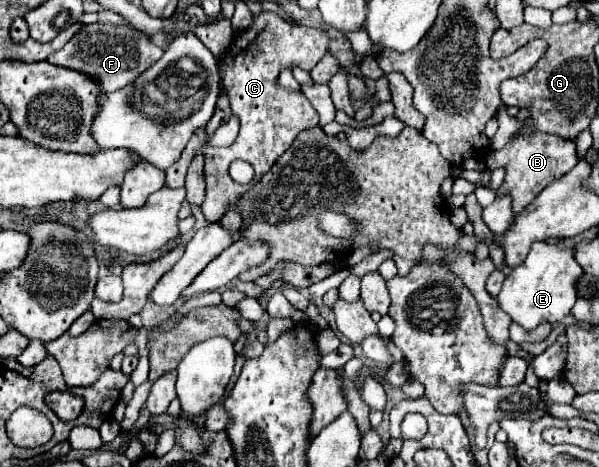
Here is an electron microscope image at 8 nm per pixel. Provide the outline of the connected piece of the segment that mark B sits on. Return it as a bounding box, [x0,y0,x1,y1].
[486,133,578,213]

